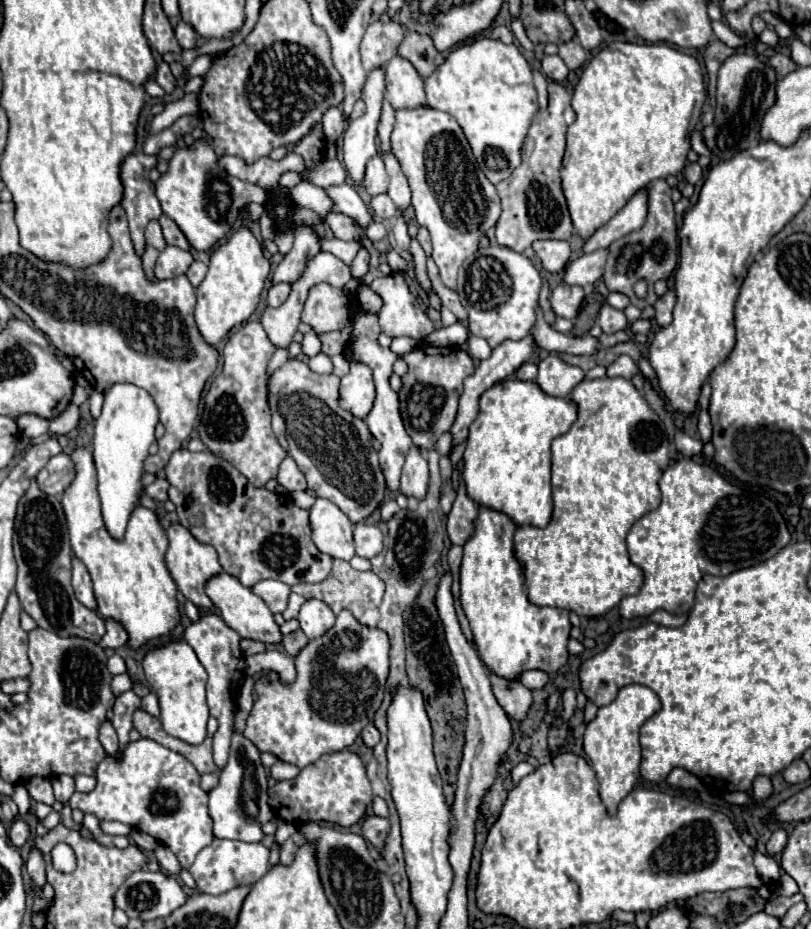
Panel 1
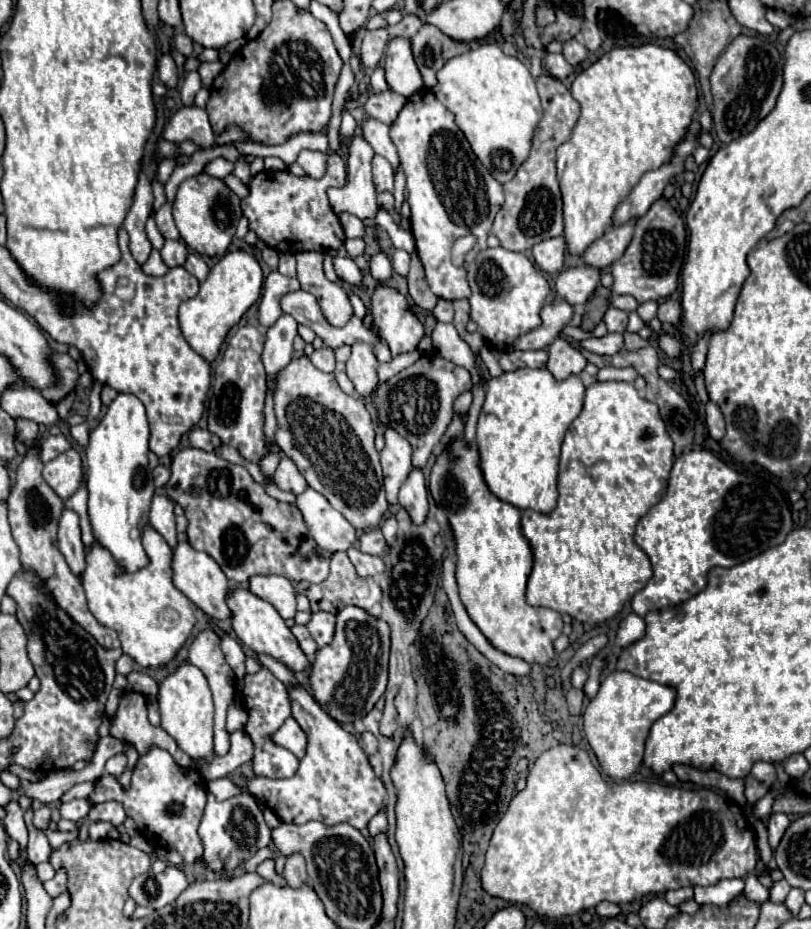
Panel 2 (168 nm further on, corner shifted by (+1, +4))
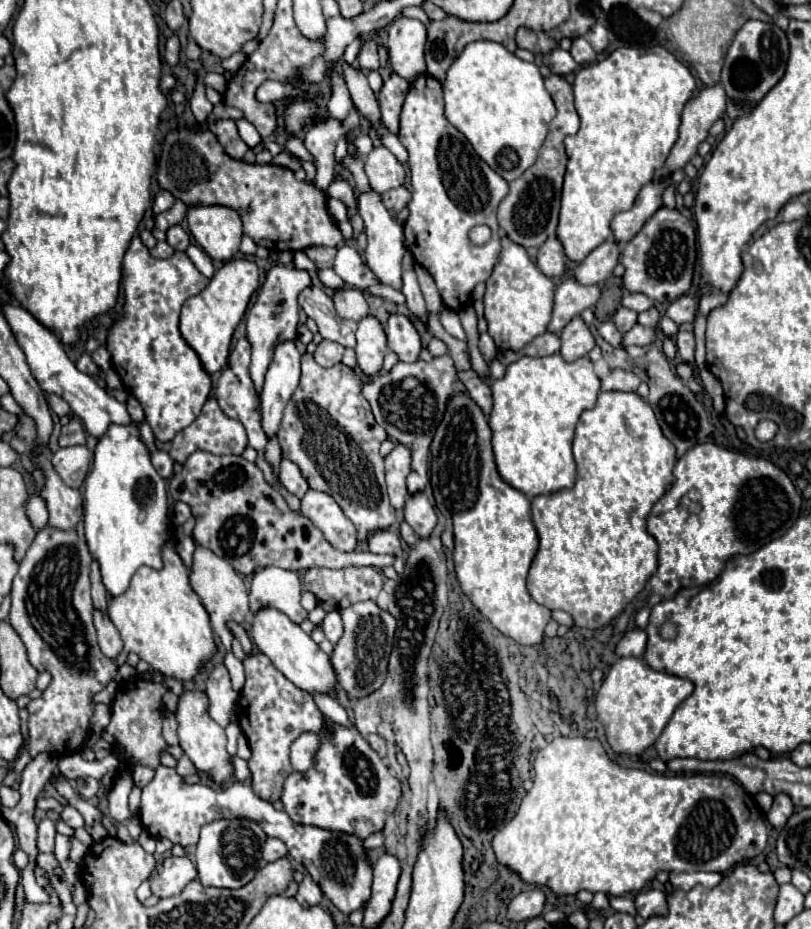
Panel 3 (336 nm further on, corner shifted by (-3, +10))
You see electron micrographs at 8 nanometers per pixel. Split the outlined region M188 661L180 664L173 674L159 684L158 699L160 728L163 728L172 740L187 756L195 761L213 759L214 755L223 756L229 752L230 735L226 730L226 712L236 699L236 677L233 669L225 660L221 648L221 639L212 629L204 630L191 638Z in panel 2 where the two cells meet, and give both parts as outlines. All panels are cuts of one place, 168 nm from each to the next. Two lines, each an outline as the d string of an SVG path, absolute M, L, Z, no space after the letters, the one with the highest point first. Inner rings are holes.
M212 629L204 630L191 638L188 650L188 662L203 672L212 693L214 704L214 752L217 756L223 756L229 752L230 735L226 730L226 712L229 705L236 699L236 677L233 669L225 660L221 648L221 639Z
M188 661L180 664L173 674L159 684L158 699L160 728L187 756L195 761L213 759L214 752L214 704L207 678L199 668Z

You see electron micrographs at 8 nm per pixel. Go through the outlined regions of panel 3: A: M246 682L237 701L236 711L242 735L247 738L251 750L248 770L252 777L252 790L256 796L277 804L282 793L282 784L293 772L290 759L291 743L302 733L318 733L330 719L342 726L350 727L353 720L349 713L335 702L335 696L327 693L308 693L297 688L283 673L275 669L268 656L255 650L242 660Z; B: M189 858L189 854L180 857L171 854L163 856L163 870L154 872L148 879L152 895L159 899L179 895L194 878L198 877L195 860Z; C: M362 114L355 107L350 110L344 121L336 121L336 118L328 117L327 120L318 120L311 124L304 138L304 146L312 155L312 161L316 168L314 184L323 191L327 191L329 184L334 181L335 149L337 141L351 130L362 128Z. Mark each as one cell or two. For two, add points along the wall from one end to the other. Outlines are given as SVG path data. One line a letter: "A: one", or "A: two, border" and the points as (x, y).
A: two, border (312, 693), (311, 696), (316, 706), (328, 718)
B: one
C: one

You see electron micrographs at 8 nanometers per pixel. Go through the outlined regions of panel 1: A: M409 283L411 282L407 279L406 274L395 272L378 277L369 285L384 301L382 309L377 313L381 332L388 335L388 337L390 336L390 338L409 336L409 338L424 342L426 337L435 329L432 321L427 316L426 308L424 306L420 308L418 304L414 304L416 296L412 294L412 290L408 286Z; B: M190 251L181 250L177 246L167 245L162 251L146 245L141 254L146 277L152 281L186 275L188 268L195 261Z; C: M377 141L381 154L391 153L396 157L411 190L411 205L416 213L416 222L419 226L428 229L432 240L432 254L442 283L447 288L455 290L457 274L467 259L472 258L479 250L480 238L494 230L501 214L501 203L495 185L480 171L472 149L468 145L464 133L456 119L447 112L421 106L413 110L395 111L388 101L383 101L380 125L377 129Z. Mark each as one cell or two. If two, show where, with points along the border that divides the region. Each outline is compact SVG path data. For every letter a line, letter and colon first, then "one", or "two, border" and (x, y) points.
A: one
B: two, border (159, 251), (152, 268), (153, 275), (157, 280)
C: two, border (395, 111), (395, 120), (390, 134), (391, 152)

